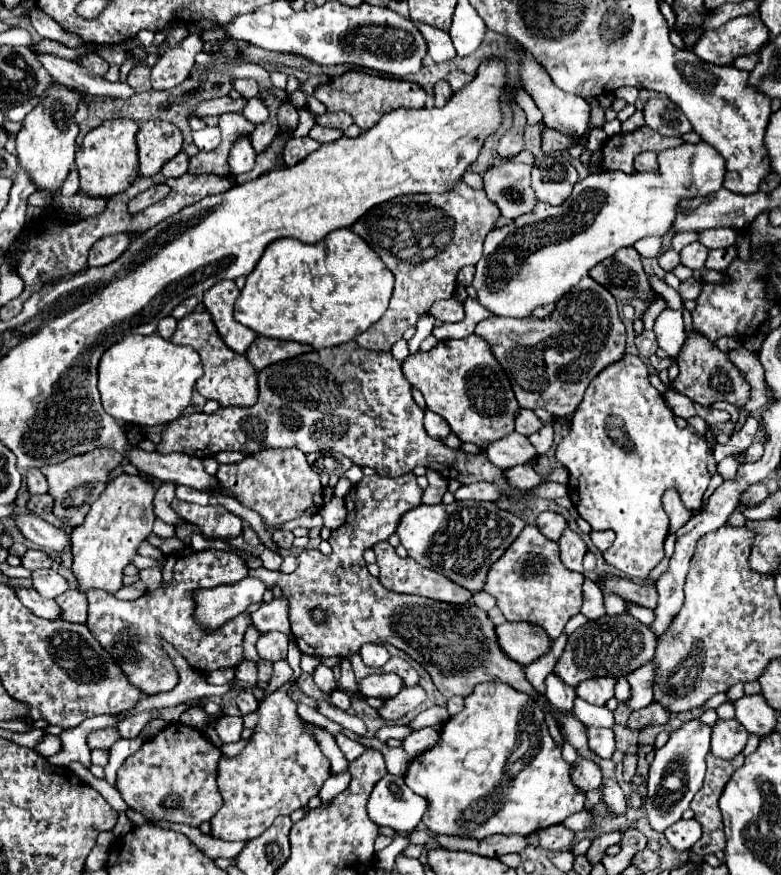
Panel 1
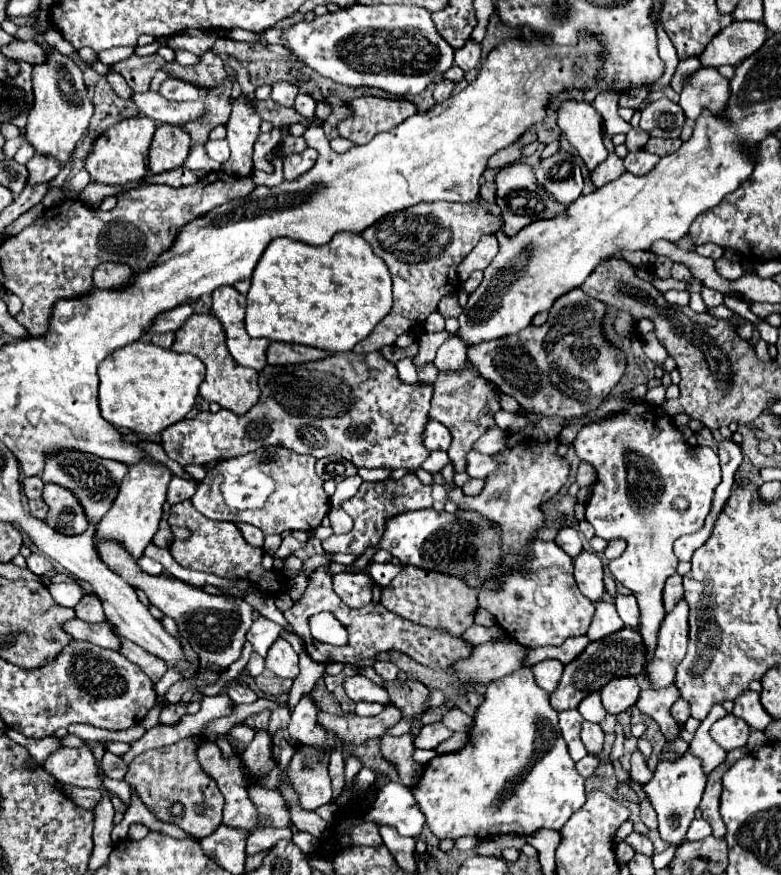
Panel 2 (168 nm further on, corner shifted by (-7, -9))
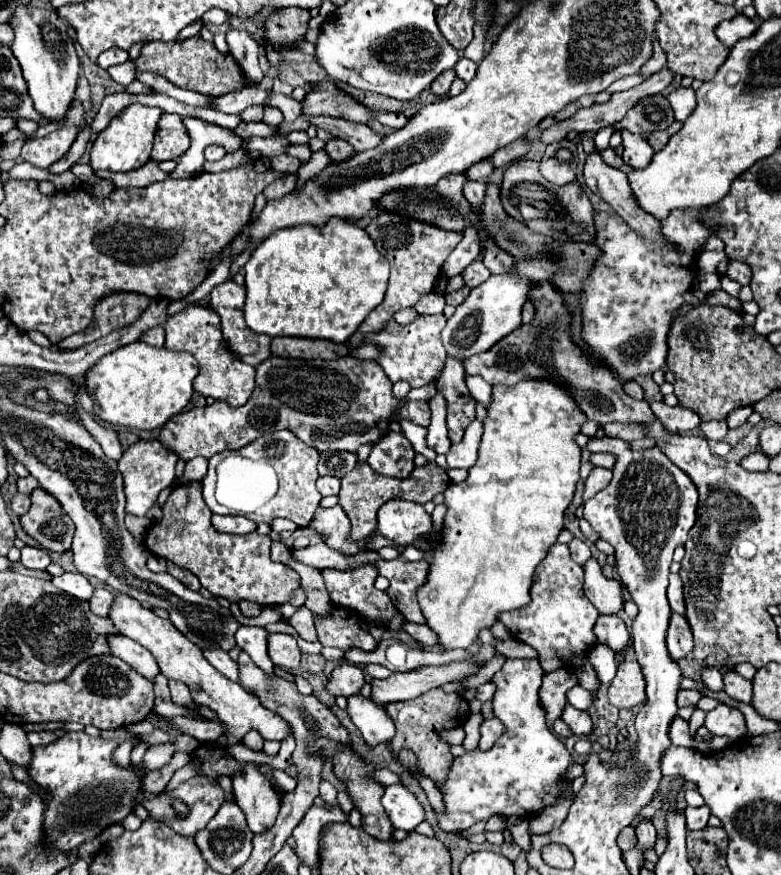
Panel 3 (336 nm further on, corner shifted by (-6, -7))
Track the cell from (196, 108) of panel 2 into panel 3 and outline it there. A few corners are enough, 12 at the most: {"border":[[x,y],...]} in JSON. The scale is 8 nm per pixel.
{"border":[[243,87],[213,97],[209,109],[241,113],[249,105],[263,105],[267,91]]}

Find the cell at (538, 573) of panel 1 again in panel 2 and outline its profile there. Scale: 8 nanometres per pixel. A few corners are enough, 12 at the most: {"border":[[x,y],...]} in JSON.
{"border":[[556,543],[478,603],[534,649],[586,635],[594,605]]}

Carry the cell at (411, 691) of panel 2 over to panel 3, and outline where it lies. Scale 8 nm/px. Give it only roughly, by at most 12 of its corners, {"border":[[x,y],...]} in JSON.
{"border":[[443,689],[389,703],[389,743],[419,759],[421,773],[445,781],[453,755],[441,729],[461,727],[467,701]]}

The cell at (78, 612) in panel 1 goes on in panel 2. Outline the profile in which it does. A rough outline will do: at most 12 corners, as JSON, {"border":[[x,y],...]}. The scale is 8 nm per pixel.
{"border":[[84,595],[76,617],[88,623],[106,619],[98,595]]}

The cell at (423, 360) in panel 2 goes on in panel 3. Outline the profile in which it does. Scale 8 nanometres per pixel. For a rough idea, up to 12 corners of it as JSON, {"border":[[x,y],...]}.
{"border":[[443,315],[391,321],[367,343],[393,383],[423,387],[443,369]]}

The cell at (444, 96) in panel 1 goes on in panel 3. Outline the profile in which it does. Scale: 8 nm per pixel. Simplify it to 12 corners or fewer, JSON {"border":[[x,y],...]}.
{"border":[[455,71],[441,73],[433,81],[431,91],[439,97],[447,95]]}

